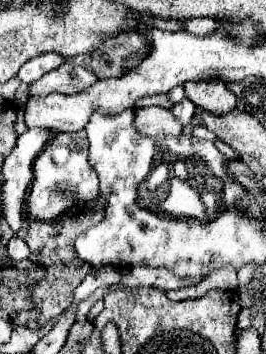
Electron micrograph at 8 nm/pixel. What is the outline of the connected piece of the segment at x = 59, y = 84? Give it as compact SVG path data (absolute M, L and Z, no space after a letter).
M65 62L51 74L45 74L39 82L33 82L29 96L45 96L49 92L77 94L77 92L85 92L93 82L97 82L97 76L93 72Z

